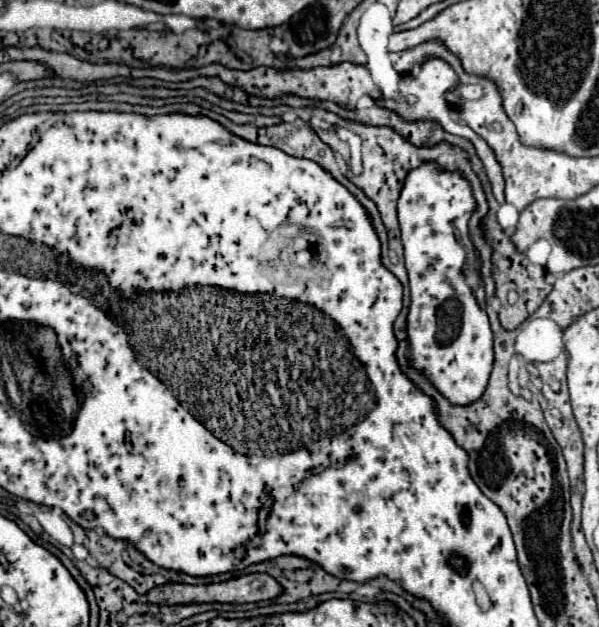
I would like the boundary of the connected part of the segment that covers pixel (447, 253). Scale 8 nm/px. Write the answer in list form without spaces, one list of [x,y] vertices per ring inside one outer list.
[[[432,162],[408,172],[398,200],[398,218],[412,296],[406,316],[406,334],[410,342],[408,360],[410,366],[422,372],[450,404],[474,404],[474,400],[486,390],[494,360],[492,330],[482,304],[484,284],[480,280],[480,256],[468,238],[468,220],[474,206],[476,202],[470,184],[460,174],[440,172]]]

